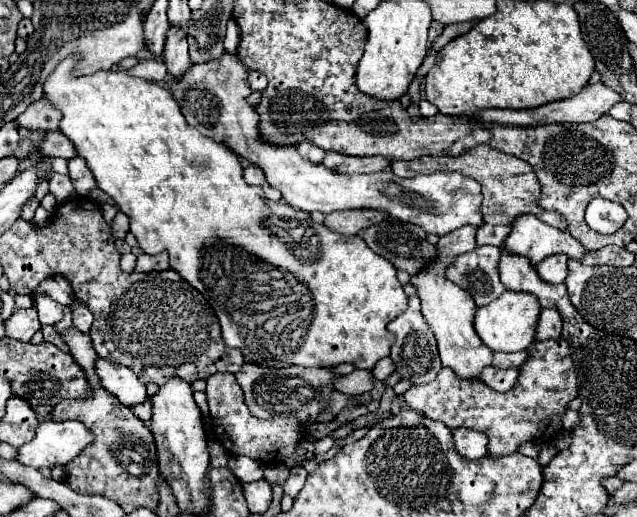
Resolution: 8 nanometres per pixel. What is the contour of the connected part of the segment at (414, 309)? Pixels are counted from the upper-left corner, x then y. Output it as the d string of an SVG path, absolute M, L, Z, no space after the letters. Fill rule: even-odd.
M409 296L409 308L401 316L391 320L387 330L395 336L395 342L391 344L391 360L395 362L395 368L397 368L395 372L401 376L401 379L409 380L412 384L425 384L433 381L441 370L441 364L437 364L439 354L437 354L435 338L423 320L421 300L417 296Z

